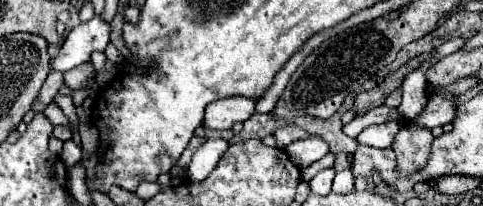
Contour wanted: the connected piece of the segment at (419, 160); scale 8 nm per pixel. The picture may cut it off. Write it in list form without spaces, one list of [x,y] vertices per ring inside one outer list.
[[[414,122],[402,124],[400,132],[396,134],[396,158],[398,158],[398,170],[402,176],[412,174],[414,170],[426,164],[432,140],[434,136],[428,128],[416,126]]]

